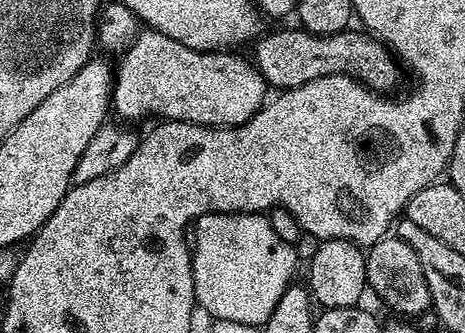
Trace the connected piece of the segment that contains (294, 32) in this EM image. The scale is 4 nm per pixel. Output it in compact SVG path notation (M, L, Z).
M293 27L292 30L276 31L274 33L267 32L264 36L257 38L253 44L254 53L252 52L252 60L260 71L266 83L278 91L289 91L298 86L302 86L312 79L324 78L330 74L344 74L352 77L377 93L393 92L401 79L401 64L393 50L389 46L383 44L377 37L371 36L365 30L356 27L347 27L340 32L333 33L330 36L320 36L316 33L309 33L300 27Z

